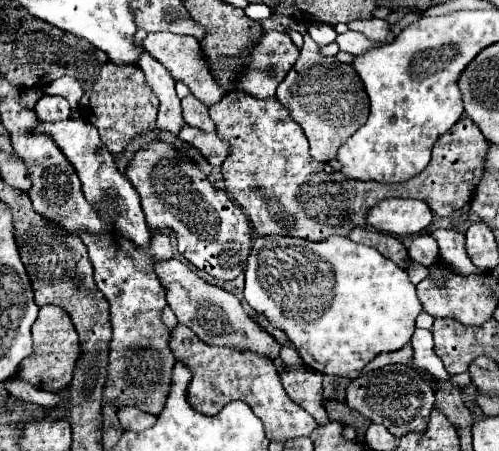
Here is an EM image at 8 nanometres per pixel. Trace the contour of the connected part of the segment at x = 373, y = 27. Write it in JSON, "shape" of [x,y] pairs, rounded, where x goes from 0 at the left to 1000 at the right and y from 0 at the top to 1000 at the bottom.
{"shape":[[[741,40],[741,44],[717,44],[717,49],[705,49],[697,58],[701,67],[719,71],[731,78],[749,93],[774,93],[778,84],[778,71],[782,71],[782,58],[774,44],[758,44],[758,40]]]}

